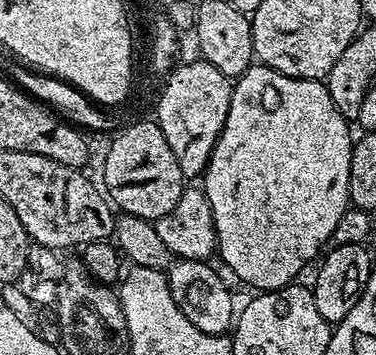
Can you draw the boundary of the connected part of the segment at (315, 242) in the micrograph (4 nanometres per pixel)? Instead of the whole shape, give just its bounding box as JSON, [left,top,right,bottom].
[203,64,355,292]

